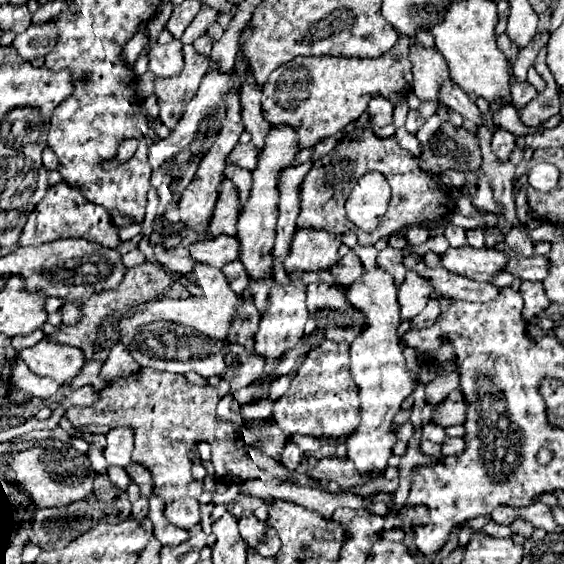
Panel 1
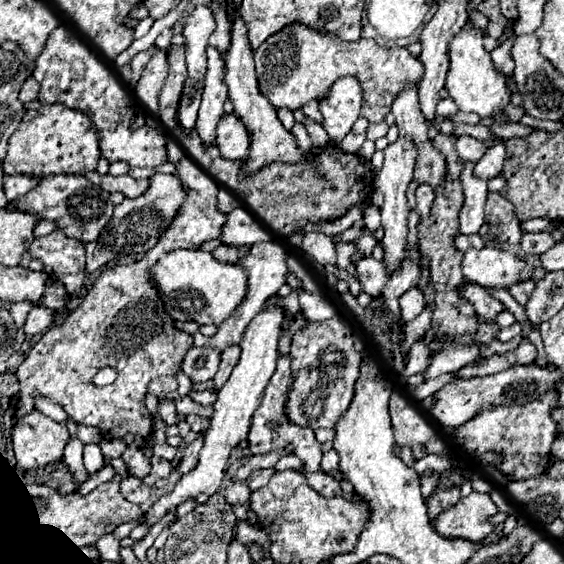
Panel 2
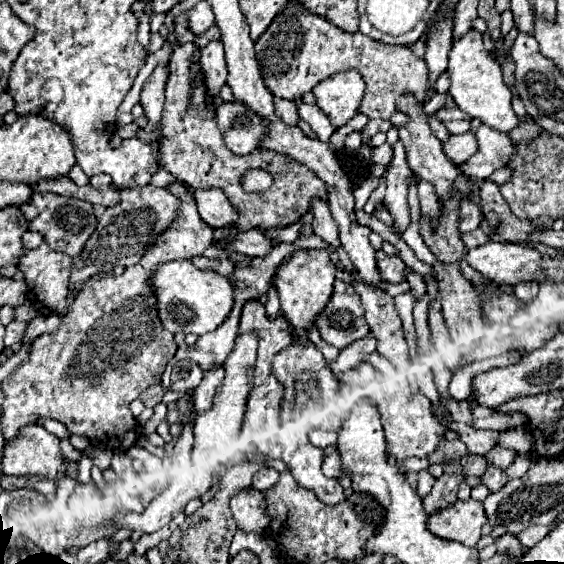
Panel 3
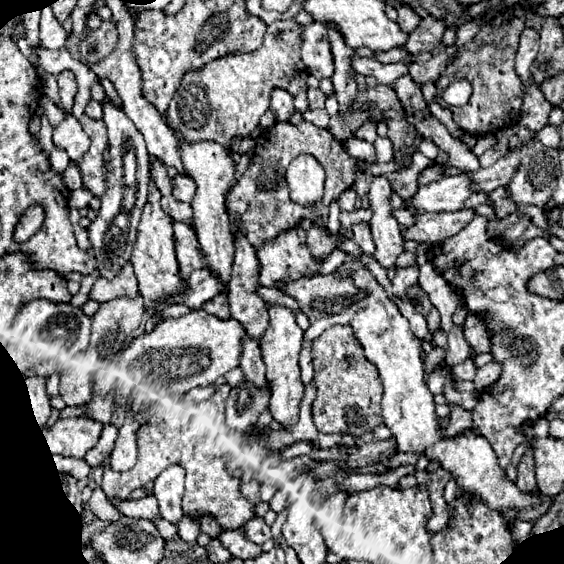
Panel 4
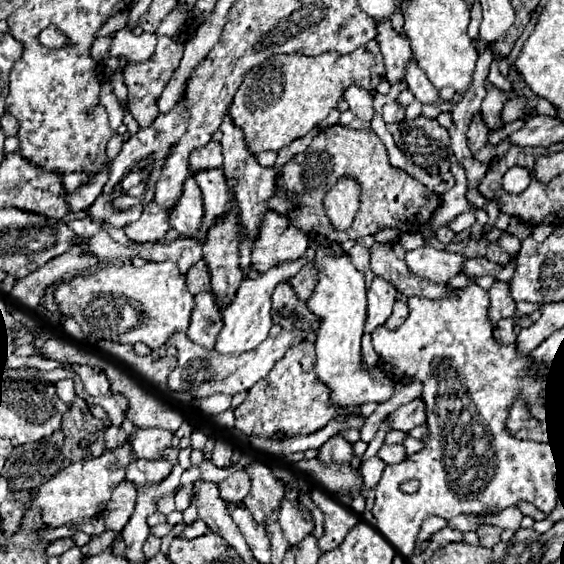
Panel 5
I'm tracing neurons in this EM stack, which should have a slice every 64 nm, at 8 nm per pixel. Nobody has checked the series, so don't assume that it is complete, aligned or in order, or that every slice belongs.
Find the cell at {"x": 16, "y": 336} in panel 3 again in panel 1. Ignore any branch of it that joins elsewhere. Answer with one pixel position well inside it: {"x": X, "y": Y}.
{"x": 91, "y": 376}

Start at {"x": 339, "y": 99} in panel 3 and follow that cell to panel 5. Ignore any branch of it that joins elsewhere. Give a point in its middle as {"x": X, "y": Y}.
{"x": 362, "y": 102}

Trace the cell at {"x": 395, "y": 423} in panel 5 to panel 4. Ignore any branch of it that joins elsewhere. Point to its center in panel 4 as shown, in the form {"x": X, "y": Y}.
{"x": 476, "y": 337}

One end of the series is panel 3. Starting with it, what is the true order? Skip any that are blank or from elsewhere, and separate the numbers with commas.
3, 2, 4, 1, 5

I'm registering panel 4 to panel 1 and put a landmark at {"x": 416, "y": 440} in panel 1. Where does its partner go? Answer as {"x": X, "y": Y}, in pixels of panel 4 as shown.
{"x": 447, "y": 386}

